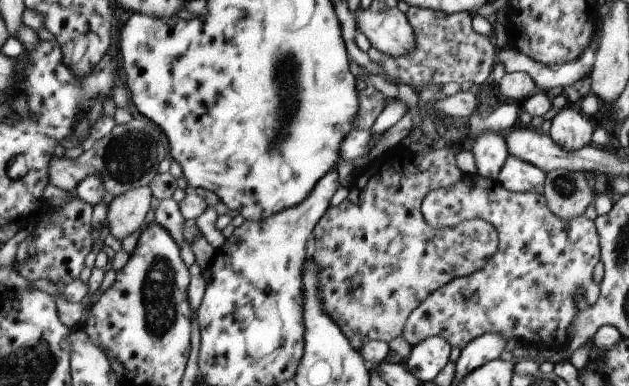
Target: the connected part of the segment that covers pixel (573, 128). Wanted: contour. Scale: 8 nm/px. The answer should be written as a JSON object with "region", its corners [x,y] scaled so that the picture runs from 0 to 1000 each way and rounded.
{"region":[[[898,272],[876,306],[871,350],[900,391],[913,391],[940,365],[946,319]]]}

